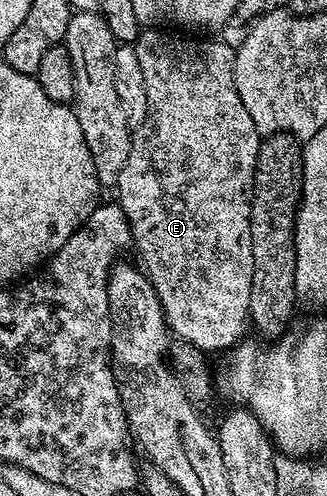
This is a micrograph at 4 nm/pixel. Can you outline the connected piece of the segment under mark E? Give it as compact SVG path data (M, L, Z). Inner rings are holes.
M147 27L140 32L139 37L133 43L145 79L147 114L142 123L134 126L129 159L125 159L125 167L121 167L119 176L117 203L125 211L131 228L134 252L139 252L140 262L138 261L138 264L151 281L153 291L163 308L163 317L167 321L168 330L178 340L193 343L193 347L202 349L208 355L214 355L218 349L223 349L222 351L234 349L244 338L243 331L249 327L247 308L253 287L253 255L251 254L249 223L251 222L251 200L253 199L253 175L261 135L257 127L253 127L253 119L249 119L249 111L245 111L245 103L241 103L241 95L237 95L235 50L230 49L222 39L207 40L211 39L200 39L195 35L180 35L178 32L164 31L159 27Z

